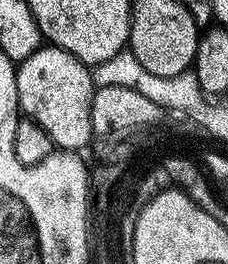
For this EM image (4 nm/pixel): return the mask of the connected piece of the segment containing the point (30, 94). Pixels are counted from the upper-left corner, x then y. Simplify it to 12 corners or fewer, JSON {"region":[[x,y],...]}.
{"region":[[42,45],[18,64],[21,112],[59,150],[93,142],[89,64]]}

